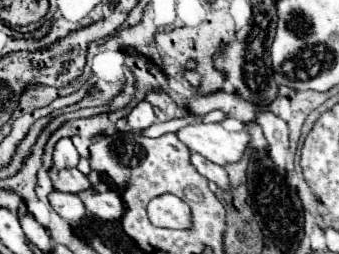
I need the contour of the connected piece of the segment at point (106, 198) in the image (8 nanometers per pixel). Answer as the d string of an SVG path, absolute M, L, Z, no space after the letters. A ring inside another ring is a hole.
M87 189L85 193L79 193L79 197L83 199L85 207L103 221L119 221L123 211L125 211L123 199L117 191L93 193L91 189Z

